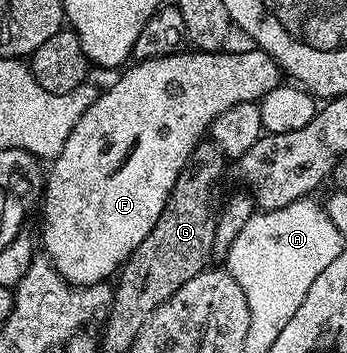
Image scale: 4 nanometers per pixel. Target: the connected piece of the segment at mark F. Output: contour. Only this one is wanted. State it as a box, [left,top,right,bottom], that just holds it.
[39,49,283,287]

